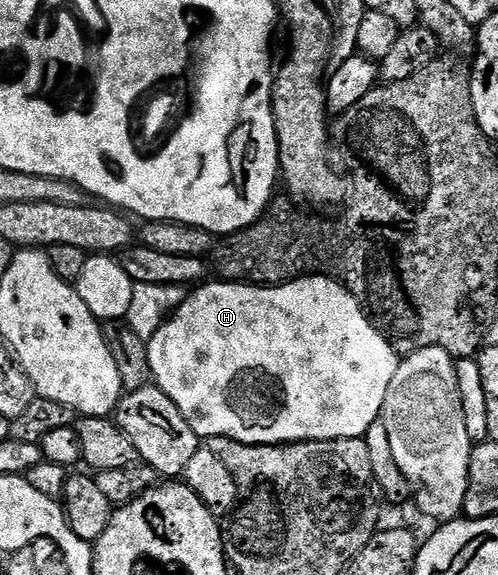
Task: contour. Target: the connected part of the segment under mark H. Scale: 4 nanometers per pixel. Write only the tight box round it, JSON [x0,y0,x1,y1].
[147,276,398,444]

